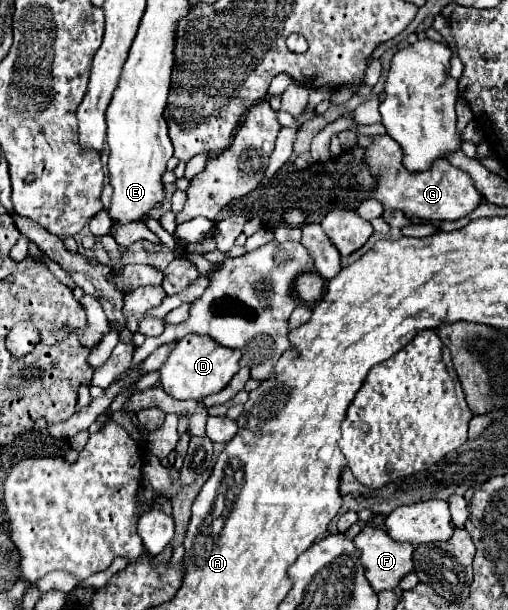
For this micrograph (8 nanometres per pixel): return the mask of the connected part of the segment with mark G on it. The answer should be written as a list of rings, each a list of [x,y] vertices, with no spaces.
[[[389,135],[373,137],[373,143],[367,147],[365,155],[367,165],[377,177],[377,189],[373,191],[373,197],[383,203],[383,207],[399,209],[405,215],[413,215],[427,221],[457,221],[475,211],[475,207],[483,199],[483,195],[475,189],[473,179],[465,171],[453,167],[447,159],[435,161],[429,171],[409,173],[401,163],[401,147],[393,143]]]

